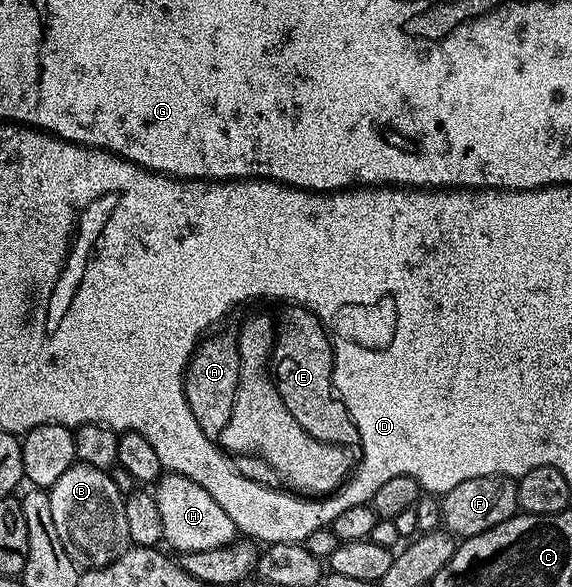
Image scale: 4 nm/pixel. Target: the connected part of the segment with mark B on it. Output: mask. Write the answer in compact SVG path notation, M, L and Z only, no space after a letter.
M76 461L69 469L65 469L65 473L61 473L61 477L57 477L57 481L49 489L49 494L53 525L57 525L57 537L61 537L61 545L65 545L65 553L69 553L69 557L80 568L103 567L113 562L128 548L130 535L123 516L124 496L113 485L107 471Z

